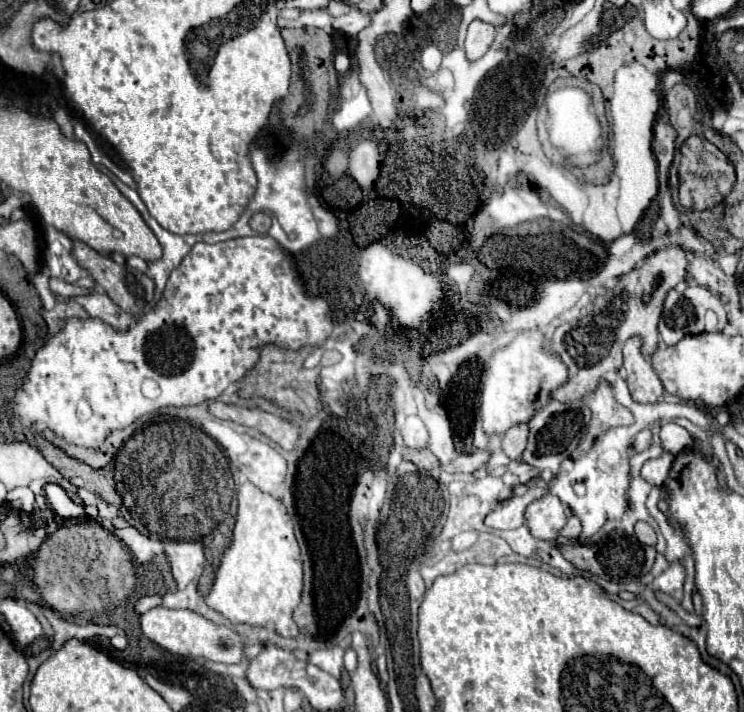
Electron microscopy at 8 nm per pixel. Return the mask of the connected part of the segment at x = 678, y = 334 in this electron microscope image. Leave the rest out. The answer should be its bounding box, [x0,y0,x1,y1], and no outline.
[659,285,727,345]

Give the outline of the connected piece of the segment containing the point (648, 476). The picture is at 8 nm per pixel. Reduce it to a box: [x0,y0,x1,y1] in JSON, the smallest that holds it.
[641,451,673,485]

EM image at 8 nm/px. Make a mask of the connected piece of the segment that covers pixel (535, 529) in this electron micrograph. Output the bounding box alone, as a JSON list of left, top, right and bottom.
[525,493,567,539]

